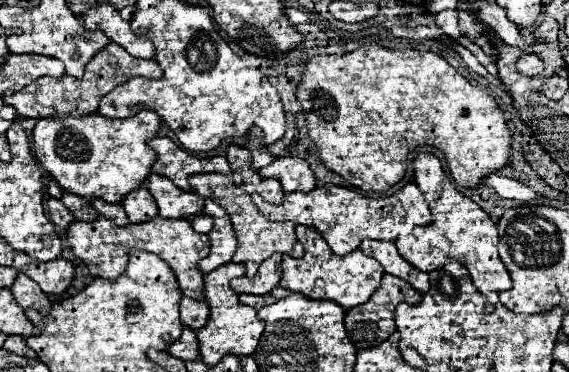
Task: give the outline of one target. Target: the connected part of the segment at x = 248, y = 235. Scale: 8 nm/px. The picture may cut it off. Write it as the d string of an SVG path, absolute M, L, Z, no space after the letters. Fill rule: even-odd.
M238 170L234 172L234 176L242 176L240 182L236 180L234 184L226 184L226 186L218 186L218 174L212 174L212 182L210 182L210 198L214 202L218 202L220 206L226 208L230 220L232 220L232 226L234 226L234 232L236 232L236 238L238 238L238 248L236 248L236 254L234 254L234 262L240 262L244 266L248 266L250 270L256 270L256 266L260 266L266 258L270 258L272 254L292 254L294 252L294 246L296 246L296 236L294 236L294 224L272 224L270 220L262 218L262 214L258 212L258 208L254 206L252 202L252 194L254 194L254 186L258 186L258 180L256 184L252 184L252 176L250 172L252 170Z

